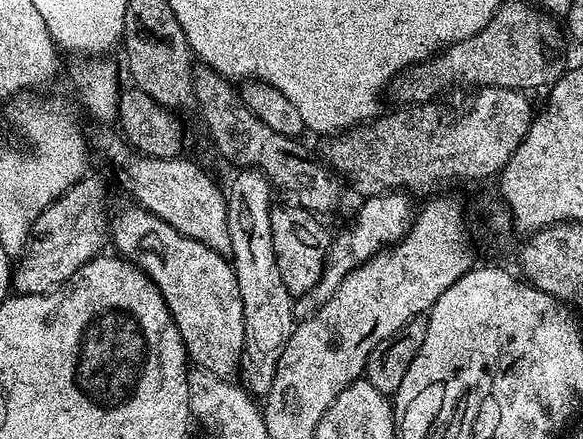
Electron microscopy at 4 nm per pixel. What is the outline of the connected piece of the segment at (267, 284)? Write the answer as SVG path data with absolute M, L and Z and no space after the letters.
M238 169L235 174L234 182L226 193L226 214L229 256L240 283L240 299L244 303L244 351L240 381L247 393L262 399L272 387L272 379L276 379L276 365L280 363L280 355L296 324L295 298L291 297L288 287L284 287L280 267L276 267L270 218L270 181L256 169Z

